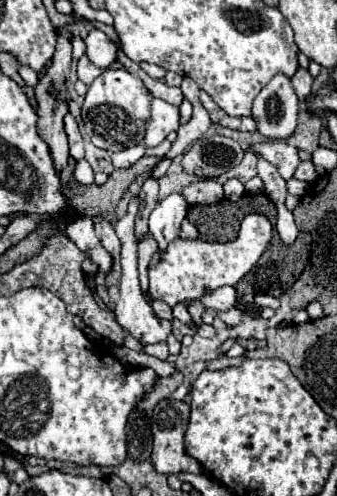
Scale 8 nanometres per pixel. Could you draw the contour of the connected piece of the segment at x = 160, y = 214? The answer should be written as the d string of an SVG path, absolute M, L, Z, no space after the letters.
M171 194L157 204L149 218L149 232L159 242L159 252L163 254L167 246L179 236L181 222L187 216L189 204L181 194Z

